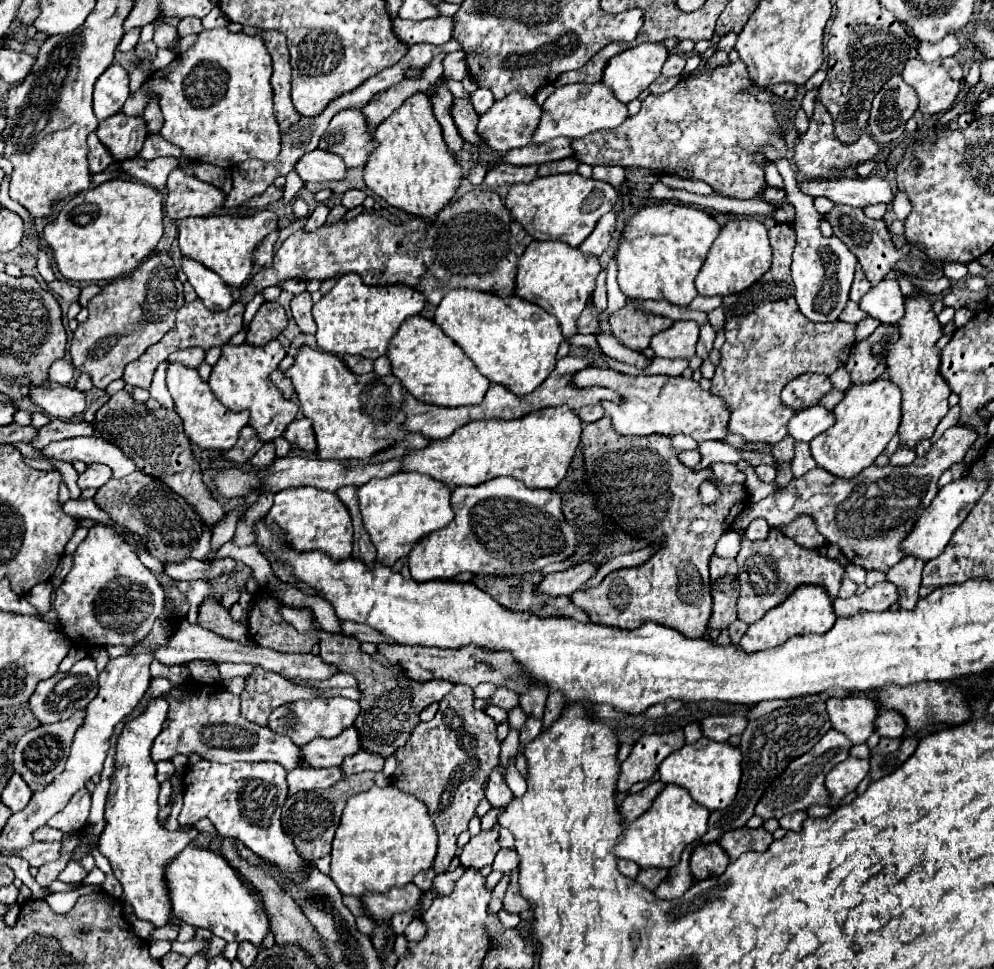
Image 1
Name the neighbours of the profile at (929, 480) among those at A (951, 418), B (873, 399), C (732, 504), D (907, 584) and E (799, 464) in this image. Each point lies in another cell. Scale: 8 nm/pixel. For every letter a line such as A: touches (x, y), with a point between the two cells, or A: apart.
A: touches (945, 431)
B: touches (840, 475)
C: touches (738, 515)
D: touches (894, 565)
E: touches (805, 473)

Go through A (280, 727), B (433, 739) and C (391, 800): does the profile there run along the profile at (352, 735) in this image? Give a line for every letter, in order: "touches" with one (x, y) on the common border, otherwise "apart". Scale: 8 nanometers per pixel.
A: touches (326, 737)
B: apart
C: apart

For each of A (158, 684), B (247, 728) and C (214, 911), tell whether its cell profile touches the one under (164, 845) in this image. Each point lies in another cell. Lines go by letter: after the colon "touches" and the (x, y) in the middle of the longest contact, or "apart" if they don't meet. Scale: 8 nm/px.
A: touches (156, 696)
B: touches (151, 747)
C: touches (164, 876)

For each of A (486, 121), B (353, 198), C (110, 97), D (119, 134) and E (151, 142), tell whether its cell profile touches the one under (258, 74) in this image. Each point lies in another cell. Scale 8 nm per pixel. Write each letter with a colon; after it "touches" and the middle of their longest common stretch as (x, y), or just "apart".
A: apart
B: apart
C: touches (125, 102)
D: touches (131, 115)
E: touches (176, 146)

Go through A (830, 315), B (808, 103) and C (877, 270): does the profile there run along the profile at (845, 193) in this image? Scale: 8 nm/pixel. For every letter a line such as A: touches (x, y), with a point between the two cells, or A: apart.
A: touches (802, 191)
B: apart
C: touches (850, 205)

